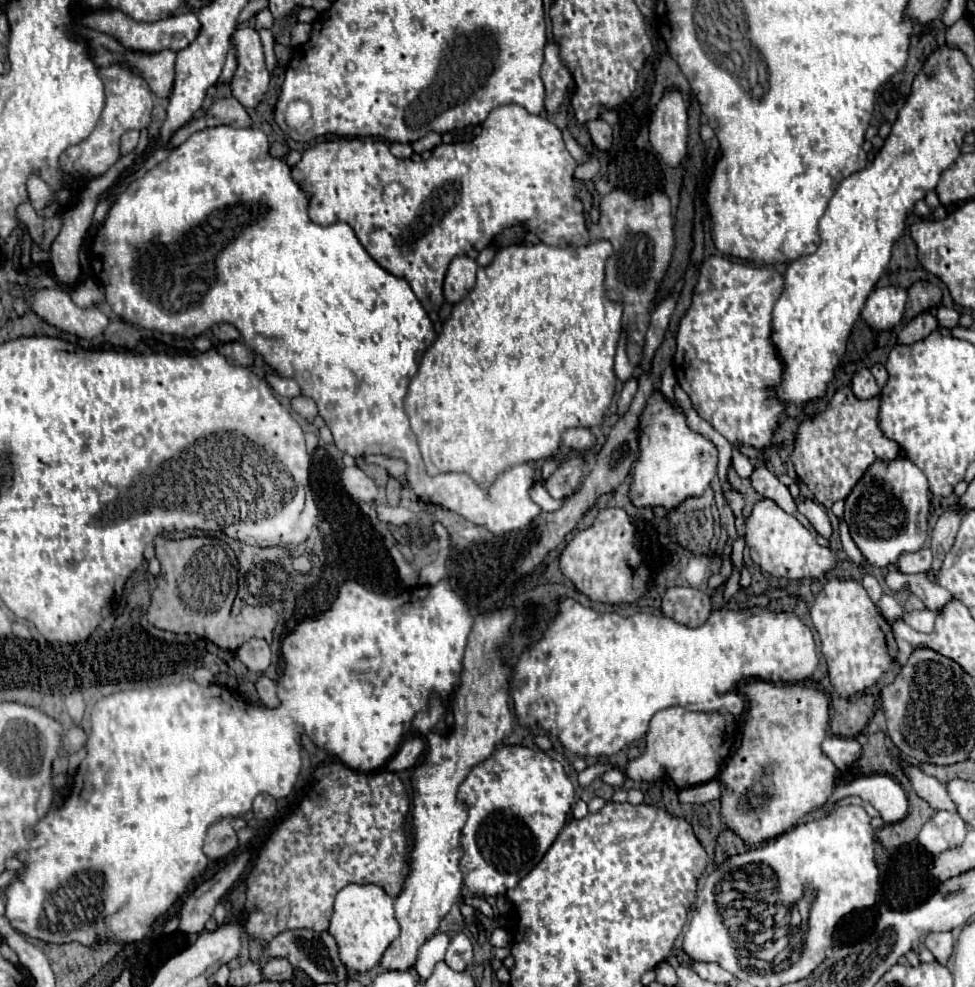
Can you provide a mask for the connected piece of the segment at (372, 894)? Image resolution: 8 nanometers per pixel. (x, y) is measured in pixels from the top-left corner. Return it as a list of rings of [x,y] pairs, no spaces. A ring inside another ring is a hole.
[[[347,885],[335,897],[335,909],[329,925],[329,933],[335,937],[339,945],[341,961],[357,971],[371,971],[391,941],[399,935],[399,923],[393,911],[393,899],[377,885]]]

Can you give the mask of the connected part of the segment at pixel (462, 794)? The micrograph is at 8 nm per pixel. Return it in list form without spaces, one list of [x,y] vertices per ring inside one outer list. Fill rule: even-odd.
[[[503,745],[493,753],[495,755],[473,767],[457,795],[459,801],[467,803],[467,823],[461,831],[463,857],[459,861],[459,869],[463,871],[465,887],[477,897],[497,897],[507,893],[507,889],[513,889],[553,845],[575,801],[573,783],[567,779],[561,763],[543,751],[535,753],[527,747]]]

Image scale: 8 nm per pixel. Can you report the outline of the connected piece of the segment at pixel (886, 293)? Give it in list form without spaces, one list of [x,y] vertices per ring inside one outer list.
[[[879,287],[869,295],[861,315],[877,331],[893,329],[903,319],[907,299],[907,291],[901,287]]]

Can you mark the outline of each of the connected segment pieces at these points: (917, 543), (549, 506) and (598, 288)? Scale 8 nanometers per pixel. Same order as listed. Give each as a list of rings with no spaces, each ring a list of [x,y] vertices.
[[[905,457],[891,463],[875,461],[845,499],[845,523],[849,525],[849,533],[867,563],[877,567],[893,565],[903,553],[919,551],[927,537],[927,517],[927,477]]]
[[[533,485],[531,497],[543,511],[555,511],[555,509],[559,509],[563,505],[563,501],[553,501],[545,491],[541,491],[541,485]]]
[[[599,239],[589,245],[581,245],[581,247],[549,247],[545,243],[535,243],[535,245],[519,243],[519,245],[501,247],[489,265],[477,269],[475,287],[467,293],[465,299],[453,305],[451,317],[445,321],[437,341],[425,351],[419,371],[413,377],[409,385],[409,393],[405,397],[405,411],[409,415],[411,429],[417,435],[421,455],[423,455],[423,461],[427,463],[429,475],[437,475],[443,471],[463,471],[471,475],[479,485],[489,487],[499,473],[503,473],[505,469],[517,463],[539,461],[539,459],[557,455],[557,449],[561,445],[561,433],[565,429],[597,427],[601,423],[615,391],[613,359],[615,359],[615,349],[621,335],[621,313],[623,313],[623,303],[611,301],[605,289],[605,263],[611,257],[611,253],[613,253],[613,247],[605,239]]]

